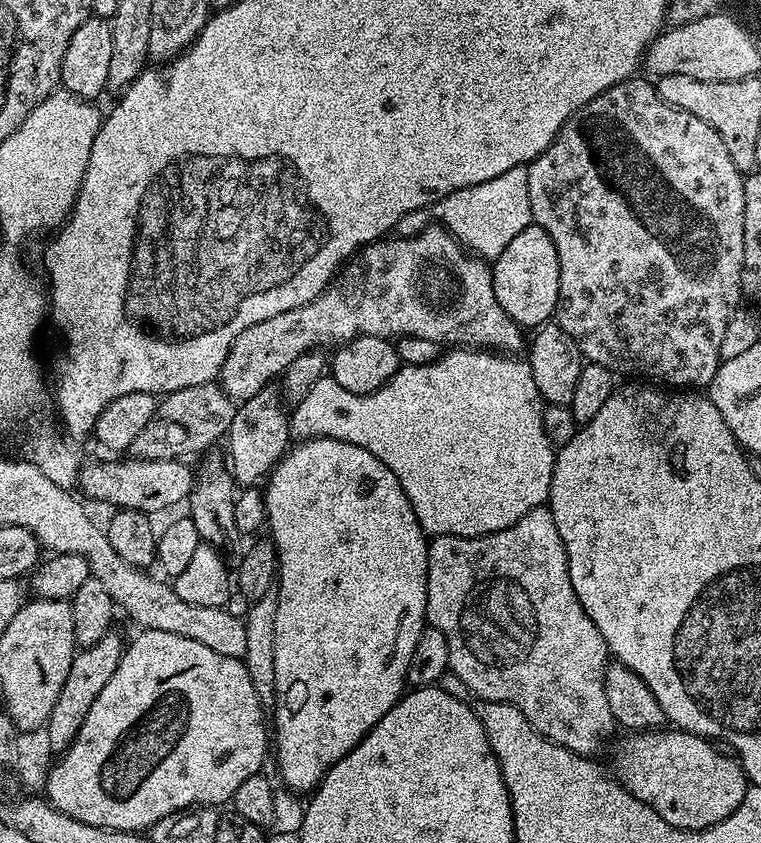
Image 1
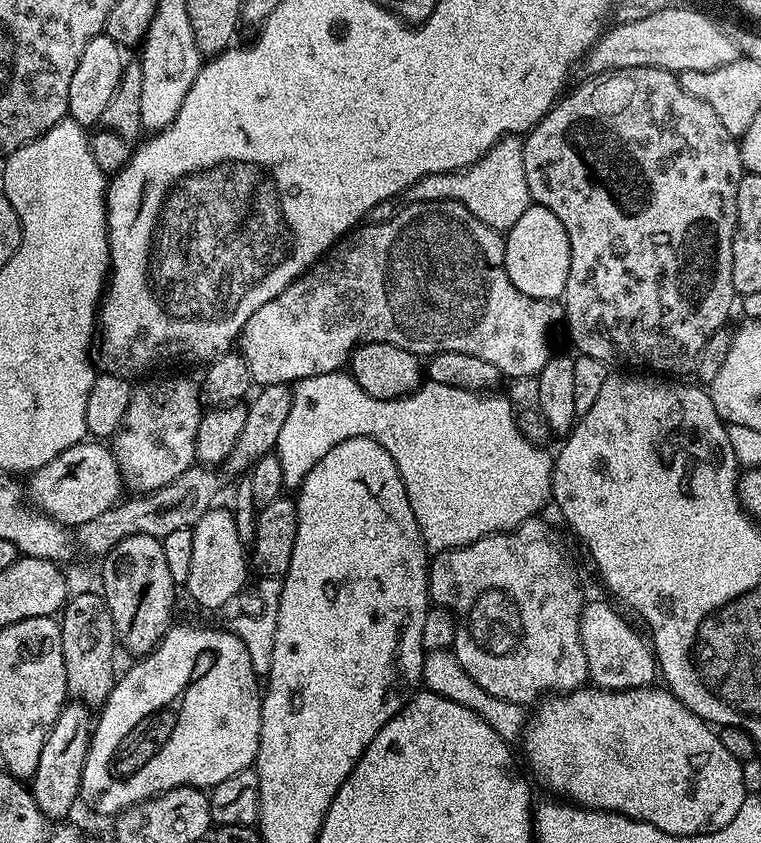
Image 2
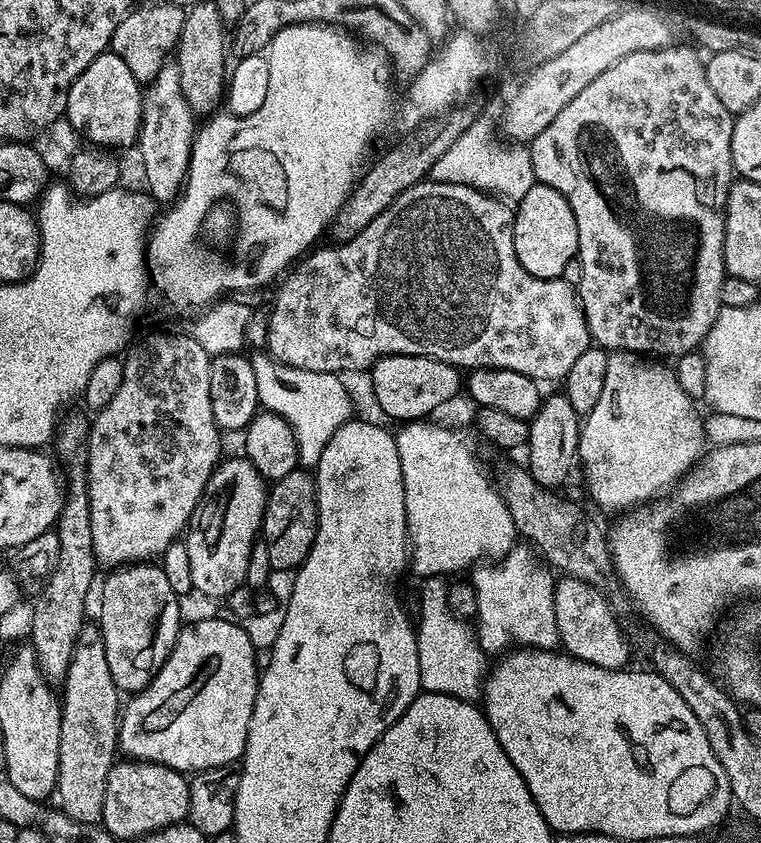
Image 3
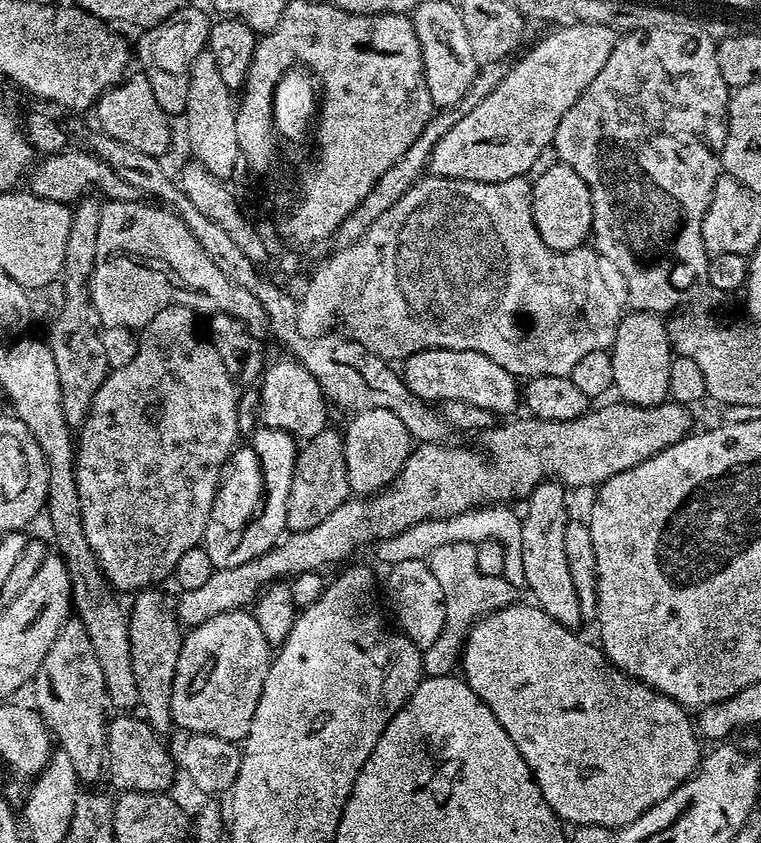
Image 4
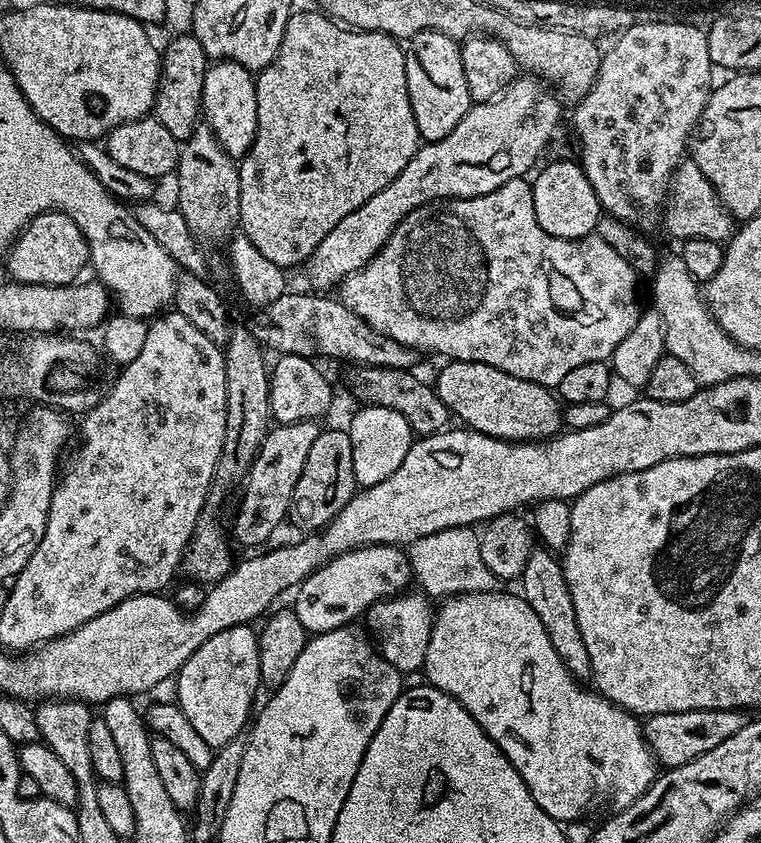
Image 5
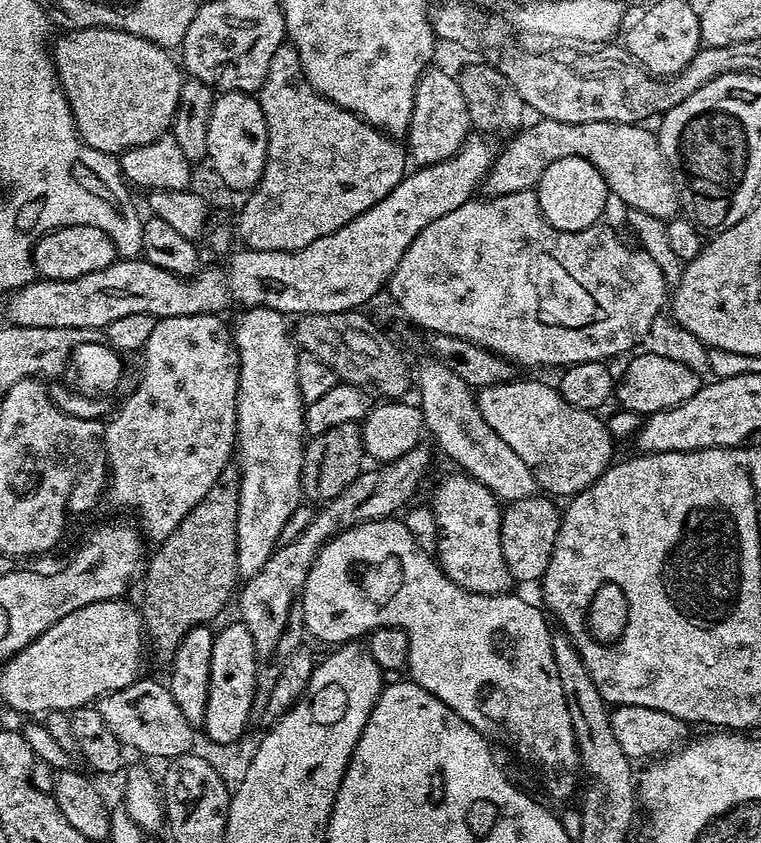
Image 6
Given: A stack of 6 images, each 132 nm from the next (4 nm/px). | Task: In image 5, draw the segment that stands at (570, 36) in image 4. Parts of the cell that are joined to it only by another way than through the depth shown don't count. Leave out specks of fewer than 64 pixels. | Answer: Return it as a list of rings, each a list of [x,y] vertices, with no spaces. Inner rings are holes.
[[[531,74],[513,80],[493,100],[473,103],[462,122],[458,122],[446,138],[421,143],[414,158],[406,162],[406,170],[402,170],[386,190],[374,194],[374,198],[358,206],[354,214],[346,214],[346,218],[318,242],[314,254],[306,262],[312,288],[335,289],[347,276],[369,264],[378,250],[382,250],[398,222],[423,204],[478,198],[490,194],[490,190],[498,190],[498,186],[506,182],[527,177],[527,172],[537,167],[536,159],[543,154],[548,139],[560,124],[560,107],[559,95]]]

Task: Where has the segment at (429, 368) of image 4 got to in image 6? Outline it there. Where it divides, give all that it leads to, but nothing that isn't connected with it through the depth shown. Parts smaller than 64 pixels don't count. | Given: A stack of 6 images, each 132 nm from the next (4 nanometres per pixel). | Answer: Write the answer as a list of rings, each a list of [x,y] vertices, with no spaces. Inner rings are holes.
[[[513,378],[505,384],[479,389],[476,405],[480,407],[482,418],[486,418],[486,422],[490,422],[492,429],[497,432],[498,438],[502,438],[502,442],[506,442],[506,446],[510,446],[510,450],[514,450],[514,454],[518,454],[518,458],[522,458],[522,462],[530,466],[530,474],[534,474],[537,485],[549,497],[571,498],[585,492],[613,463],[614,439],[608,432],[607,423],[603,419],[599,420],[596,412],[578,410],[570,406],[570,402],[562,399],[553,385],[551,388],[540,380]]]

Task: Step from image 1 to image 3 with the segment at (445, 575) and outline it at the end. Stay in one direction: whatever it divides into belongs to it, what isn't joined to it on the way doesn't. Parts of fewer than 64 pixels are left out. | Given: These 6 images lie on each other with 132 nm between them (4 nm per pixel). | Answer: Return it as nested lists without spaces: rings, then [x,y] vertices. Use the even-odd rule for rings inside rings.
[[[512,547],[499,562],[481,563],[470,572],[476,595],[476,642],[485,654],[507,654],[525,648],[552,650],[560,644],[558,618],[554,618],[556,580],[531,547],[520,547]]]

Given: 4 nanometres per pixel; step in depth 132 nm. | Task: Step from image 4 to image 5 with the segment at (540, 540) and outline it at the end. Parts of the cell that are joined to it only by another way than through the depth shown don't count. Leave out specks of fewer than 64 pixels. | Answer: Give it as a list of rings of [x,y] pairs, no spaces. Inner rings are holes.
[[[543,546],[533,547],[530,558],[526,558],[524,573],[518,577],[519,591],[524,600],[538,614],[542,626],[546,626],[546,635],[554,646],[558,658],[566,666],[566,670],[577,682],[588,682],[592,679],[590,654],[586,650],[586,642],[582,642],[582,630],[578,630],[578,618],[574,618],[574,602],[570,598],[570,590],[566,586],[563,563]]]

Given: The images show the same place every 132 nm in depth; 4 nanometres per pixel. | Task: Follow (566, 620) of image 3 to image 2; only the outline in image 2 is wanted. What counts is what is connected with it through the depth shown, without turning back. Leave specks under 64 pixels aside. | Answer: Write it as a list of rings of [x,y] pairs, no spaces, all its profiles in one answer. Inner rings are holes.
[[[591,599],[580,614],[579,641],[586,655],[589,679],[595,687],[608,691],[649,687],[658,676],[655,653],[645,637],[632,629],[615,607],[612,608],[602,600]]]

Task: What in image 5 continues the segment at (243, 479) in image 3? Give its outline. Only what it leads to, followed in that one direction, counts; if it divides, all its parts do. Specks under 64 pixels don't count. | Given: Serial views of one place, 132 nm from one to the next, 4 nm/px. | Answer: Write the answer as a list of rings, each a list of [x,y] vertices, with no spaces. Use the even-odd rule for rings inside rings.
[[[315,420],[276,424],[269,431],[242,484],[244,501],[240,504],[236,525],[230,528],[237,545],[240,543],[244,548],[252,548],[248,550],[259,549],[256,547],[264,543],[267,545],[276,527],[289,519],[294,486],[298,486],[302,466],[306,466],[306,454],[310,454],[310,446],[314,446],[314,438],[318,438],[321,431],[321,425]]]

